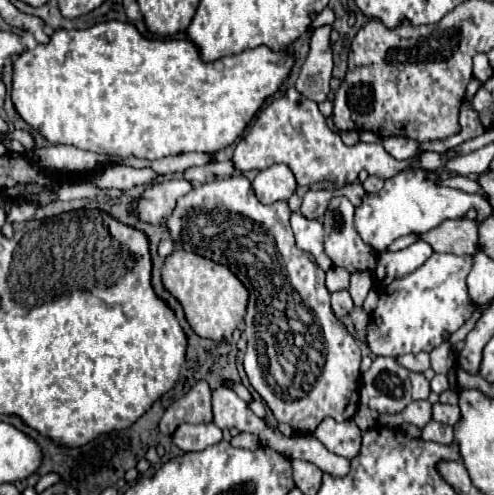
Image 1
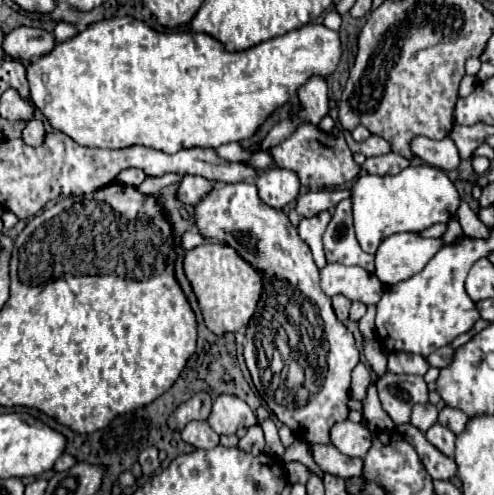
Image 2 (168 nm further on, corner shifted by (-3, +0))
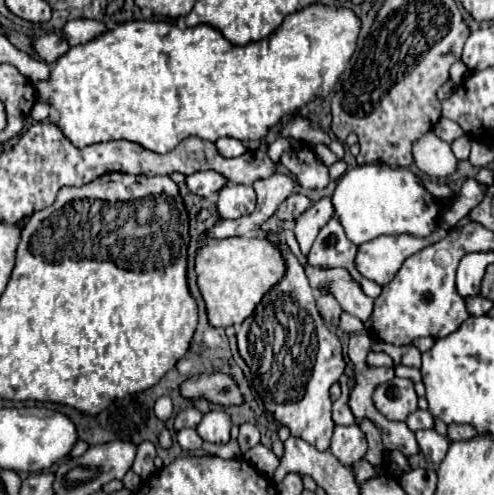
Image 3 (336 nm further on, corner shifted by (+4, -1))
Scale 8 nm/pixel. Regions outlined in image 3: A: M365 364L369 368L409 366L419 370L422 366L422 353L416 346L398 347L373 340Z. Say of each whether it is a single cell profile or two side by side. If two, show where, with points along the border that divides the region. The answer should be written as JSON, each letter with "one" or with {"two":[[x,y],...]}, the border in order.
{"A":{"two":[[371,349],[382,349],[392,359],[394,366]]}}

